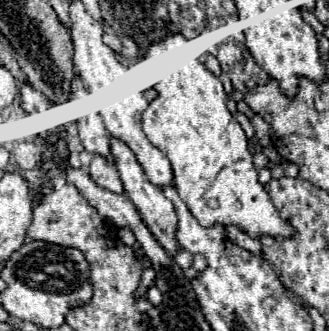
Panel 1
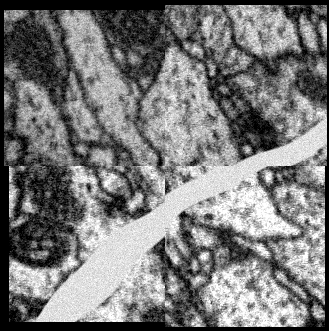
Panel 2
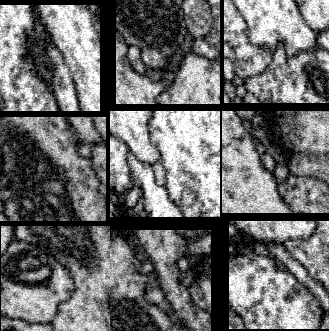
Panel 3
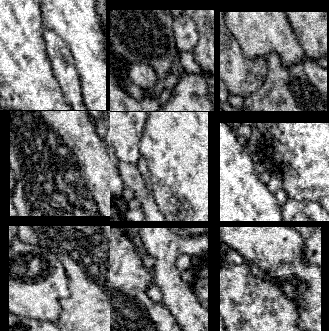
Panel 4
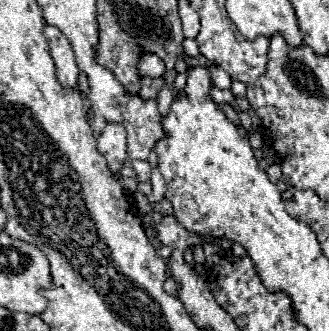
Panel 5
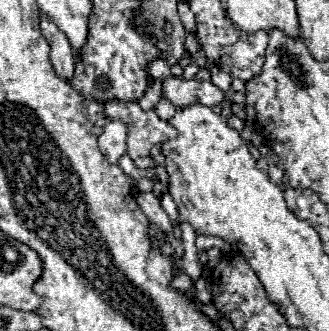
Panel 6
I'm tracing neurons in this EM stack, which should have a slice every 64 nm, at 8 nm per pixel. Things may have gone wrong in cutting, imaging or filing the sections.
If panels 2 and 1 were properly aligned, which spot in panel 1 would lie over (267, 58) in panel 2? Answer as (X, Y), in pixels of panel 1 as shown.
(282, 72)

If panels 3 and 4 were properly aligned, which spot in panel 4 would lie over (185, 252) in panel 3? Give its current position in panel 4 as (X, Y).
(182, 251)

